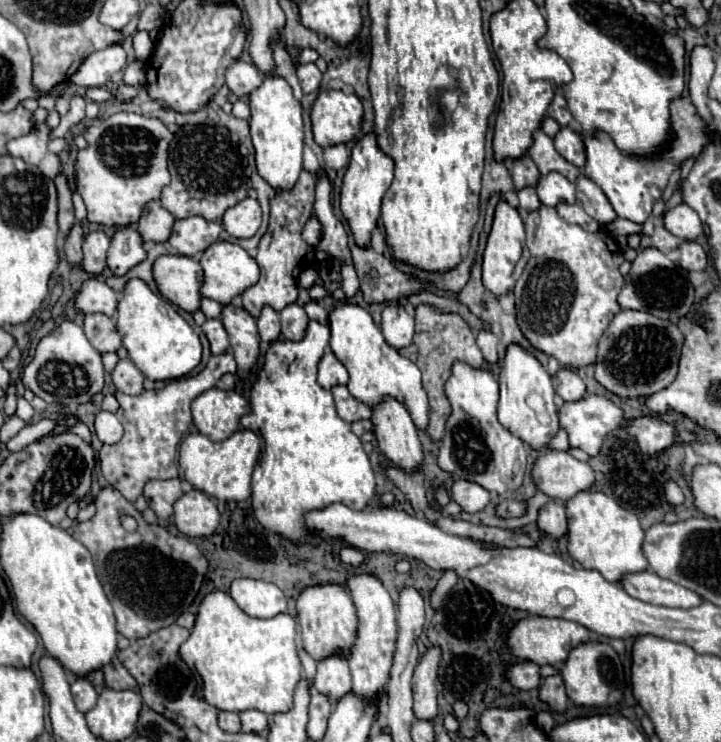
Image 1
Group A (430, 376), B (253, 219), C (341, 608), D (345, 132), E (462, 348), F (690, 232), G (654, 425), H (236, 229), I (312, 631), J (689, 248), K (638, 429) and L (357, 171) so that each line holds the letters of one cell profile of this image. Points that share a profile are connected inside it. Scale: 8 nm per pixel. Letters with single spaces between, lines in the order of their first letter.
A E
B H
C I
D
F
G K
J
L

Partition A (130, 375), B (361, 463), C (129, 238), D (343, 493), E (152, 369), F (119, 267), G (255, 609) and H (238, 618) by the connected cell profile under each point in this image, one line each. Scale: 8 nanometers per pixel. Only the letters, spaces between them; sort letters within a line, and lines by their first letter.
A
B D
C F
E
G
H

